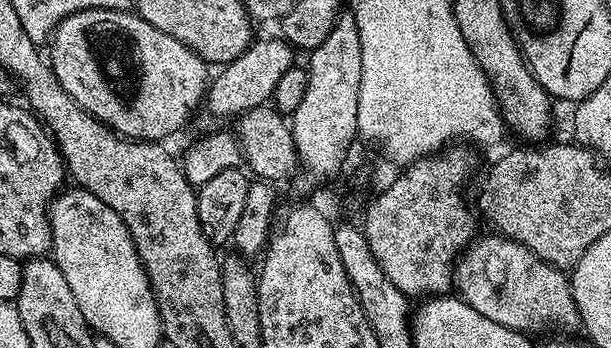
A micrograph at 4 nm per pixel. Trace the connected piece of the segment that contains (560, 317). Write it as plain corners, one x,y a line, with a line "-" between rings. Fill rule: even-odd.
479,237
457,259
456,290
462,301
476,308
480,316
488,316
488,320
513,330
577,331
582,321
569,277
559,267
524,248
524,244
511,238
493,237

